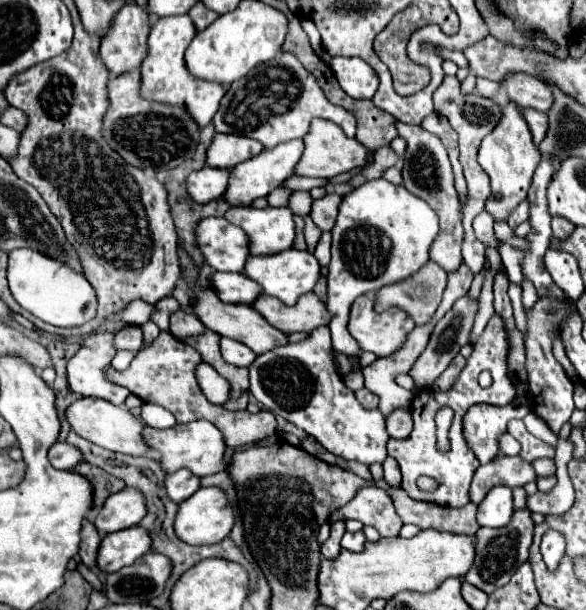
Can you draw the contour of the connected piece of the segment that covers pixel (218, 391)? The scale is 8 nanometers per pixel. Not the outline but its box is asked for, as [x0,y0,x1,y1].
[196,362,230,405]

